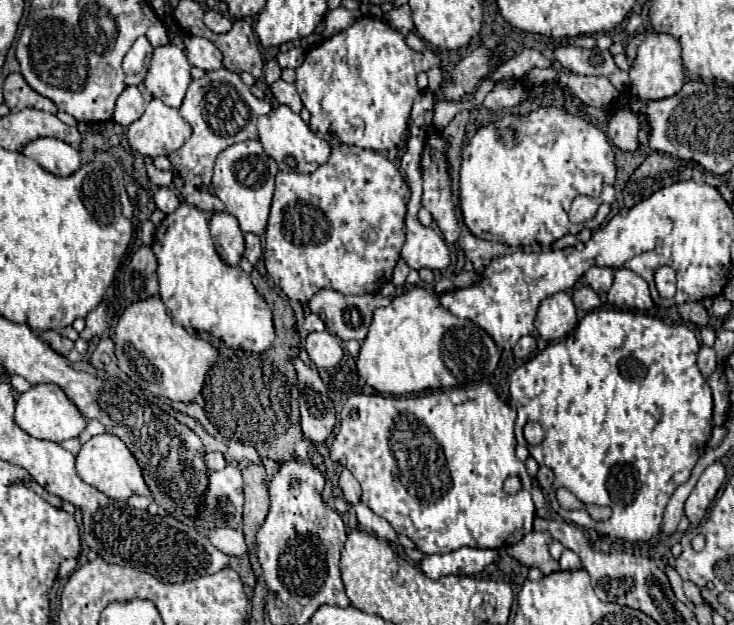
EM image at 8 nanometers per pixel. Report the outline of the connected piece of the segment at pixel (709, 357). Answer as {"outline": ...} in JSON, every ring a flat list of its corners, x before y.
{"outline":[[701,346,699,350,699,356,697,356,697,364,699,364,699,370,705,378,709,378,715,370,717,370,717,358,715,358,715,350,709,348,709,346]]}

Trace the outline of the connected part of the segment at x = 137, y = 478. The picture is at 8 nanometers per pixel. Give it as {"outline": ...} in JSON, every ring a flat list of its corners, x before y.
{"outline":[[99,434,99,436,93,436,89,442,85,442,79,454,75,456,75,470,85,484,97,488,99,492,115,500,127,500,133,494,139,494,139,496,151,494,143,480,137,460,129,452,129,448,123,444,123,440,113,434]]}

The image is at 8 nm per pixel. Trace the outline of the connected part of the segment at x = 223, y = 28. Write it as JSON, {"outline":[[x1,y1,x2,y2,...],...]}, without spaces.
{"outline":[[209,10,209,12,205,14,203,22,205,22,205,26,207,26,209,30,213,30,213,32,217,32,217,34,229,32,231,26,233,26,233,22,231,22,229,18,225,18,225,16,221,16,219,12,213,12,213,10]]}

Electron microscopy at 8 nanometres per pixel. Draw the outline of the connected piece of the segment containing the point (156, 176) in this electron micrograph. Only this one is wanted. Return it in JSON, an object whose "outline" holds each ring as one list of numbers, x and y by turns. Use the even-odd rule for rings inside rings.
{"outline":[[145,158,145,170,147,170,147,176,149,176,151,184,155,184,155,186,171,186,173,172,169,172,169,170,167,172,165,170,157,170,149,158]]}

